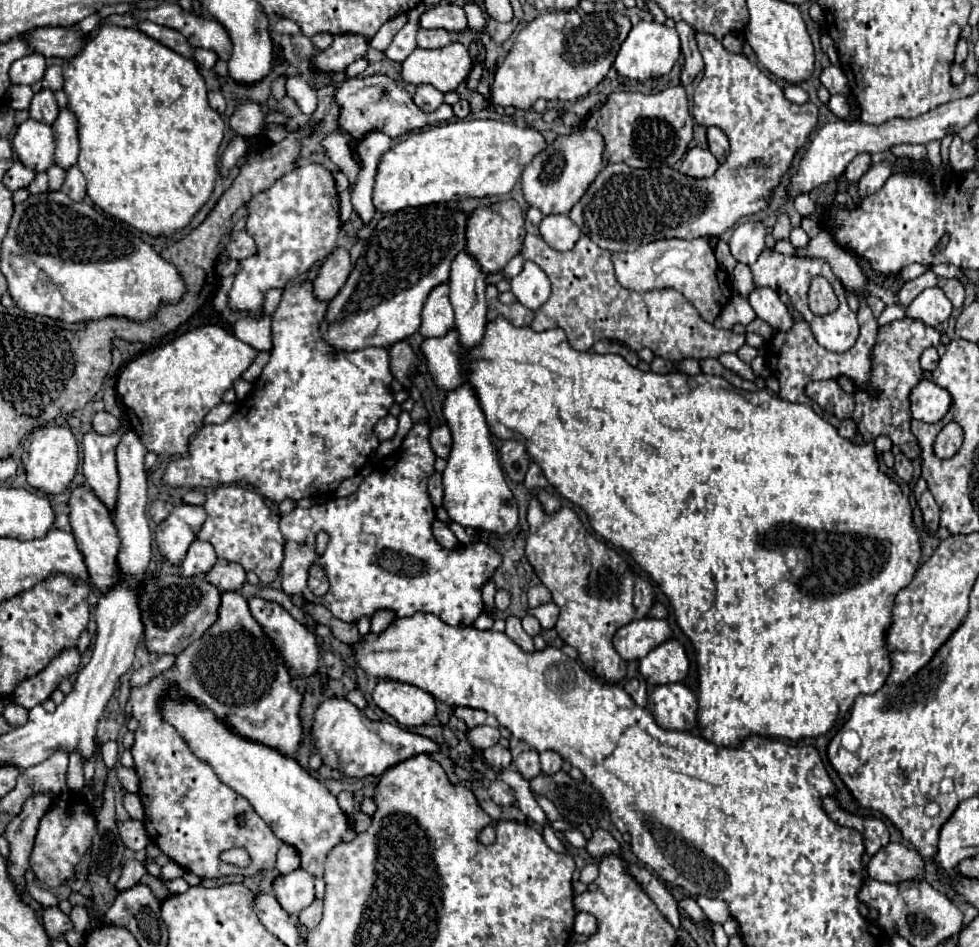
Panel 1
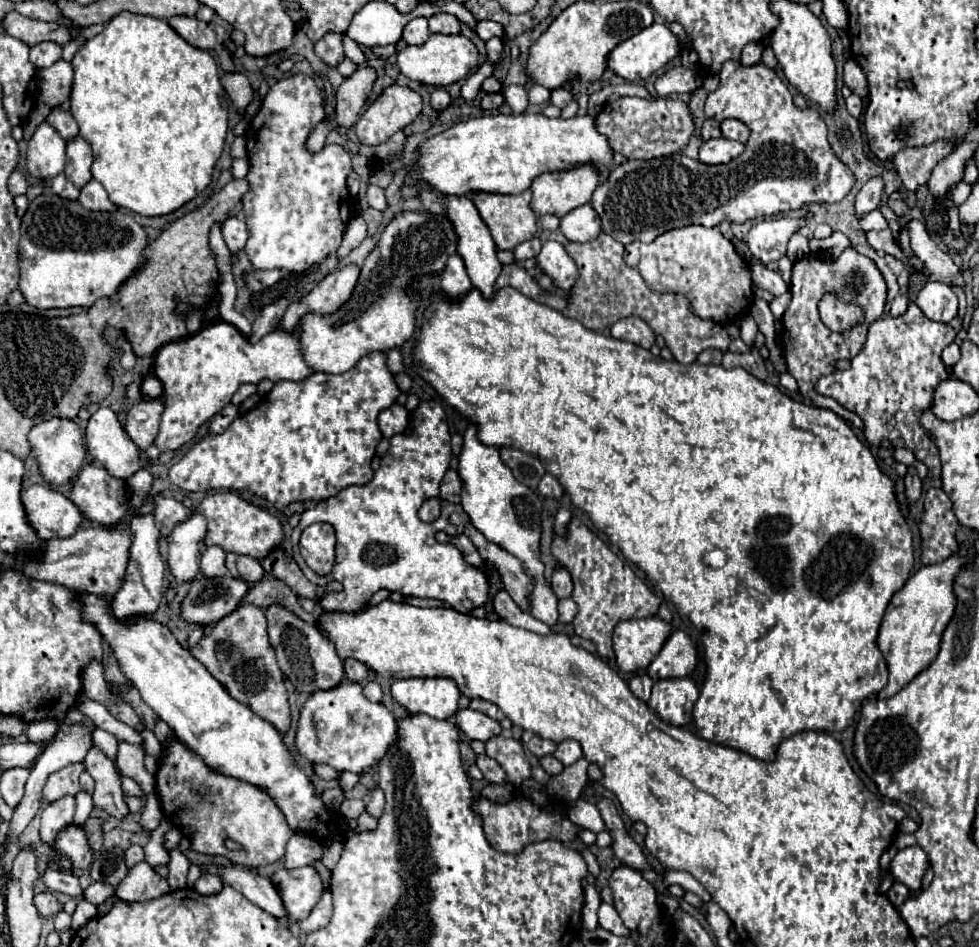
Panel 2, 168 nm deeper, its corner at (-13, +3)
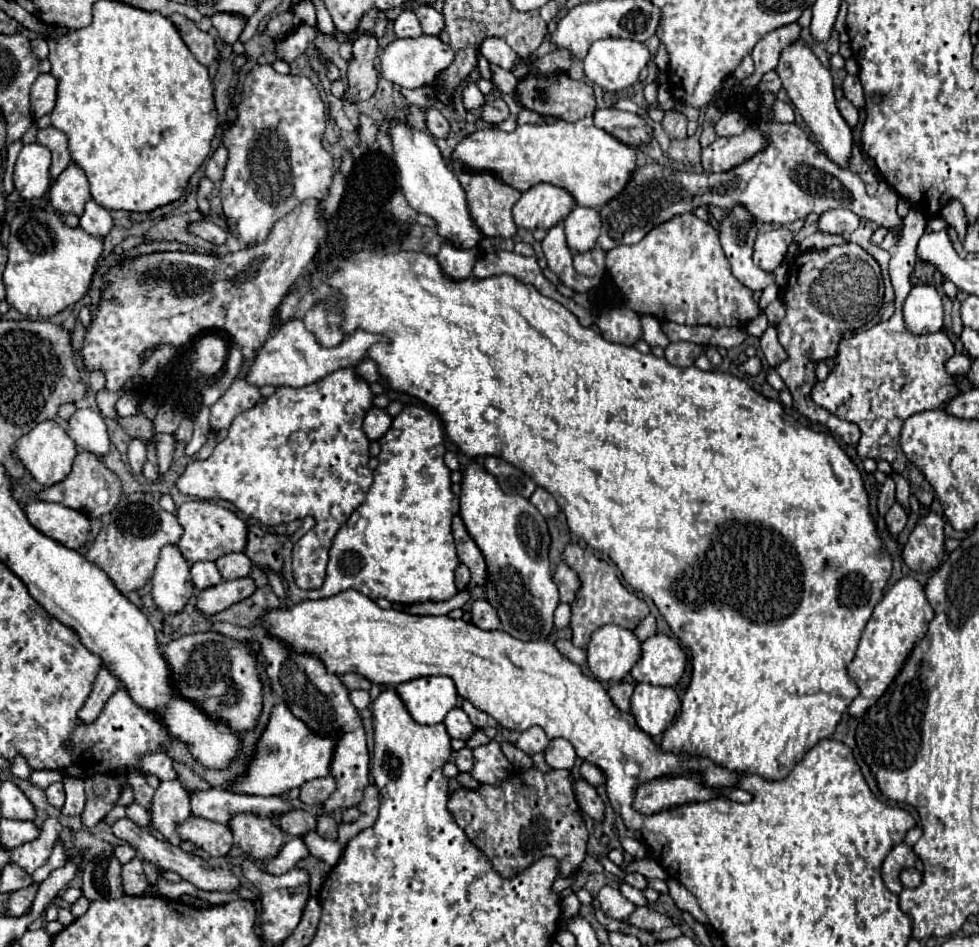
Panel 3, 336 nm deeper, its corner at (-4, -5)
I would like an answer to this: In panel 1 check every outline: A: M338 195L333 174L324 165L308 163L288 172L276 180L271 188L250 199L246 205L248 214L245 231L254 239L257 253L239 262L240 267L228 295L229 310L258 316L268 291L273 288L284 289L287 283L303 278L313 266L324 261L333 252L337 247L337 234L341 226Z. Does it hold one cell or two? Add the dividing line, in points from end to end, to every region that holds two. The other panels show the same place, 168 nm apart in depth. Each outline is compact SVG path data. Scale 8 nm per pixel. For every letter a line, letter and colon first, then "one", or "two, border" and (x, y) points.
A: one

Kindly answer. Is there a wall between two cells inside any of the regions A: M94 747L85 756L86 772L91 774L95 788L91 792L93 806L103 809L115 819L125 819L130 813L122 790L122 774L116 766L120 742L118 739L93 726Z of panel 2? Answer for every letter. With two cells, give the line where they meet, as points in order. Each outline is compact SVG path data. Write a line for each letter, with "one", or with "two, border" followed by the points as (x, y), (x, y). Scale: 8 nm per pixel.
A: two, border (94, 747), (96, 746), (115, 762)

